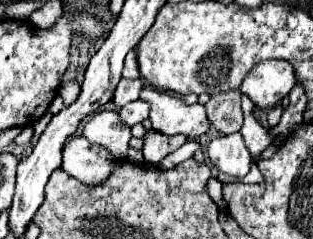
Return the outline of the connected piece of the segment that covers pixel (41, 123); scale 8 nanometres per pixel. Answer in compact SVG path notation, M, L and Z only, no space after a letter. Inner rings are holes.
M46 112L41 119L38 119L34 123L34 135L31 139L31 144L34 146L35 143L37 143L39 137L41 136L41 133L46 129L47 125L49 124L49 121L52 118L52 114L50 112Z

